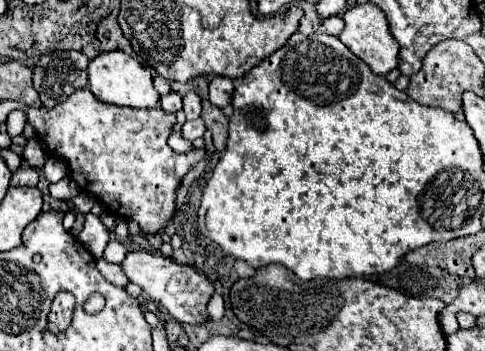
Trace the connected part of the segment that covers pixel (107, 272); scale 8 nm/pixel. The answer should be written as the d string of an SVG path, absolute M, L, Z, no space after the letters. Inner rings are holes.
M100 258L100 260L96 260L98 264L98 270L100 270L100 274L108 280L108 282L112 282L112 284L116 284L116 286L126 286L128 284L128 278L126 278L126 274L122 272L122 266L120 264L112 264L112 262L106 262L104 258Z

